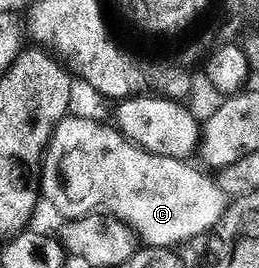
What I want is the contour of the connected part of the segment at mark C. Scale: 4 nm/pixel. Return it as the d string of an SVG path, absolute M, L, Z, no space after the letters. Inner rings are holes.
M69 114L58 122L45 150L43 163L39 168L39 192L44 199L45 196L49 199L50 206L66 221L100 213L104 209L108 215L118 218L133 229L148 247L176 249L212 232L227 216L227 197L218 187L216 179L209 174L200 176L189 164L170 156L156 156L137 147L125 139L116 127L106 126L99 121L85 121Z

